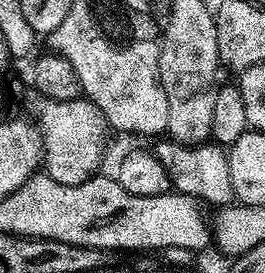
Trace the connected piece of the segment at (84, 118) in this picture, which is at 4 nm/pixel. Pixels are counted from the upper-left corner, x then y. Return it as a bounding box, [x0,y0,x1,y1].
[24,90,110,186]

